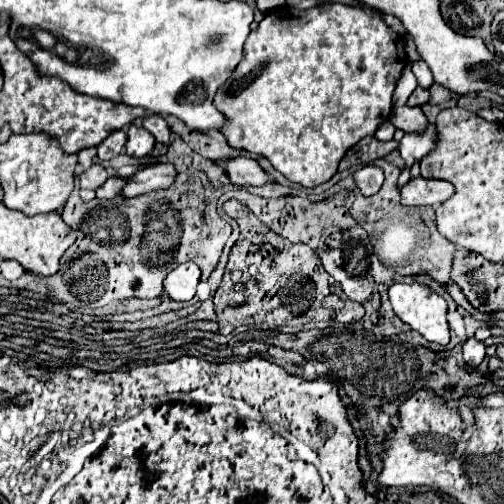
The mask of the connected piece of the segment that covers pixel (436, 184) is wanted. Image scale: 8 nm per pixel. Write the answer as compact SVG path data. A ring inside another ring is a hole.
M418 176L404 184L400 194L402 204L406 206L438 206L454 196L454 186L446 180L428 180Z

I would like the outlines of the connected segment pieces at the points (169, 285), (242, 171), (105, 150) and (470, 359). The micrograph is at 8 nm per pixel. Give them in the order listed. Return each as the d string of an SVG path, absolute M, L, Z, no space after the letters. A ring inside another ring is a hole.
M194 262L178 264L172 272L168 272L164 280L164 292L172 300L188 302L196 294L198 280L200 280L200 268Z
M246 156L230 158L226 160L224 170L228 180L236 186L244 186L244 184L262 186L268 182L268 174L260 168L260 164L254 158L246 158Z
M124 130L112 132L112 134L98 146L98 158L100 158L100 160L110 160L112 156L116 156L116 154L122 152L124 144L126 144L126 132L124 132Z
M470 336L470 338L462 344L462 352L464 352L466 364L472 366L472 368L476 368L476 366L482 362L482 358L486 356L486 346L484 346L484 342L480 342L480 340L476 340L474 336Z

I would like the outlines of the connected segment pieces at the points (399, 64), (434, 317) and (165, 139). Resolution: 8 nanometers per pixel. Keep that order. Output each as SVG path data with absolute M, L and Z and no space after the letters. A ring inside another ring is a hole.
M336 2L314 6L314 8L308 8L308 10L296 10L296 8L288 8L288 6L276 8L276 10L272 10L264 16L264 20L258 24L256 30L250 32L250 36L244 44L242 62L236 66L232 76L224 82L224 86L218 88L218 92L214 96L214 106L228 118L228 124L220 132L226 136L230 146L246 148L252 154L260 154L260 156L268 158L272 162L272 166L278 172L282 172L290 182L298 182L306 188L314 188L314 186L330 180L336 174L344 152L352 144L360 142L366 136L374 136L376 128L390 118L390 114L392 114L392 92L394 92L394 86L396 86L406 62L408 60L406 60L402 38L396 32L392 32L392 28L386 26L374 10L360 10L356 6L336 4Z
M392 282L388 298L400 320L418 330L426 340L448 344L450 332L446 322L446 300L426 284Z
M148 114L142 122L142 126L156 138L156 142L162 142L162 144L168 144L170 142L170 128L166 124L166 120L158 114Z

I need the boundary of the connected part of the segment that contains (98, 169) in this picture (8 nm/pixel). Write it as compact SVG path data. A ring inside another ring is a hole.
M92 164L90 168L86 168L78 174L80 188L88 188L88 190L96 190L100 184L104 184L106 178L108 178L108 174L100 164Z

